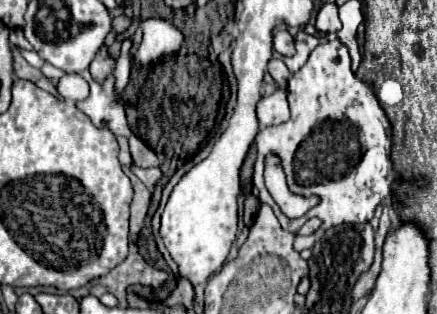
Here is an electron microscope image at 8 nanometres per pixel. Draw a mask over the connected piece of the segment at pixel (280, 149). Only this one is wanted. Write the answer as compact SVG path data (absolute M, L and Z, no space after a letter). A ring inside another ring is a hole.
M340 40L324 42L314 48L308 62L288 78L286 94L292 116L278 126L262 128L256 134L258 158L254 166L254 184L260 190L260 202L272 206L280 226L294 234L294 250L314 248L328 228L338 224L364 224L374 216L376 206L392 194L394 168L390 160L390 122L378 104L370 84L356 78L346 44ZM276 154L286 172L288 188L300 196L318 196L320 202L302 218L286 218L264 186L264 158ZM318 216L324 224L312 236L298 236L300 226Z

